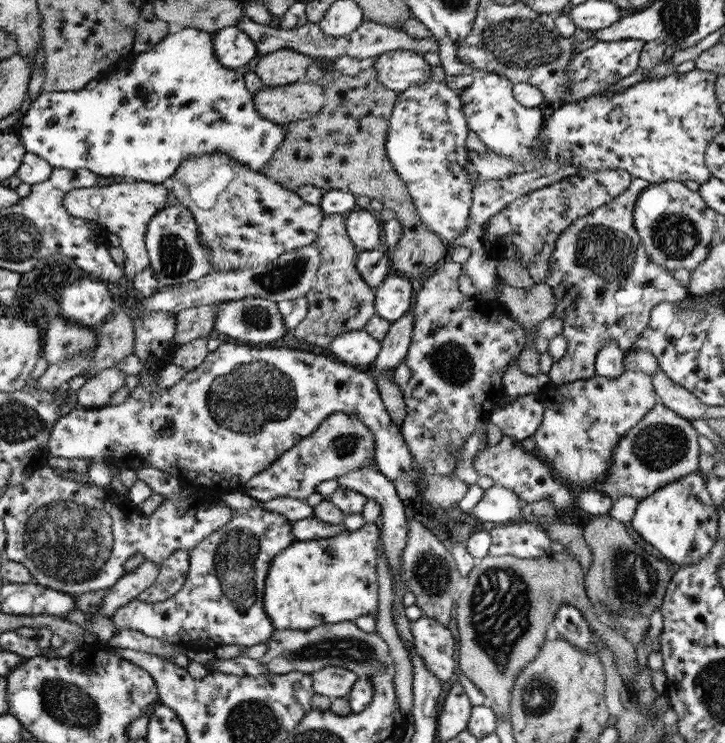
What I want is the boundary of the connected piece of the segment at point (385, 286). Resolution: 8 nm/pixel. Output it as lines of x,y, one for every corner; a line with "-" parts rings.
400,275
400,278
384,278
384,282
375,290
375,314
396,322
402,318
412,306
414,286
410,280

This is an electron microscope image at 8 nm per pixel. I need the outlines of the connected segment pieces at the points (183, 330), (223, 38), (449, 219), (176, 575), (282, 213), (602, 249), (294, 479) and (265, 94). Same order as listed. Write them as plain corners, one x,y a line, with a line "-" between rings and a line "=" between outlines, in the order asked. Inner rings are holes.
214,304
194,306
180,310
176,316
176,333
172,337
172,342
181,347
193,340
214,335
218,307
=
230,26
214,34
217,58
228,68
244,70
252,58
260,55
257,44
240,27
=
428,81
398,93
392,110
385,150
410,192
422,224
452,246
470,222
472,192
468,175
468,126
462,101
446,83
=
180,549
170,554
158,567
158,577
137,598
147,603
164,601
176,594
189,574
189,551
=
215,153
186,158
174,176
168,180
167,187
176,196
178,203
193,212
201,230
201,242
212,248
211,272
246,270
248,266
276,261
282,252
292,252
315,242
323,222
320,205
307,203
297,191
288,190
277,180
250,170
248,166
242,166
236,160
229,158
228,154
=
633,177
630,186
622,194
590,214
574,220
566,230
562,230
556,240
546,283
556,302
551,316
563,320
562,334
567,340
567,349
560,359
555,360
548,374
553,384
566,385
592,378
595,375
598,350
608,342
616,342
616,346
620,346
624,354
634,352
632,346
648,326
652,307
664,301
678,302
691,294
689,287
681,286
668,269
650,260
634,227
634,206
640,193
649,185
648,181
=
343,412
332,413
319,429
302,438
264,473
257,474
248,484
242,485
241,490
260,503
282,496
308,499
317,492
321,482
337,479
354,469
376,466
374,455
373,433
359,419
=
305,81
262,87
253,96
260,114
273,124
282,125
314,116
321,112
327,100
322,85

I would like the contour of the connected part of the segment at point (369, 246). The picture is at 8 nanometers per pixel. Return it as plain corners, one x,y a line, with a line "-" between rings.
356,208
345,219
346,232
358,251
374,250
383,245
380,239
380,219
370,209

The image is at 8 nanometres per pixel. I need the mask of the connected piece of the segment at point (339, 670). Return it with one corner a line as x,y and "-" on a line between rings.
326,666
312,675
314,690
322,696
328,696
331,700
346,698
353,684
359,679
356,673
339,666

